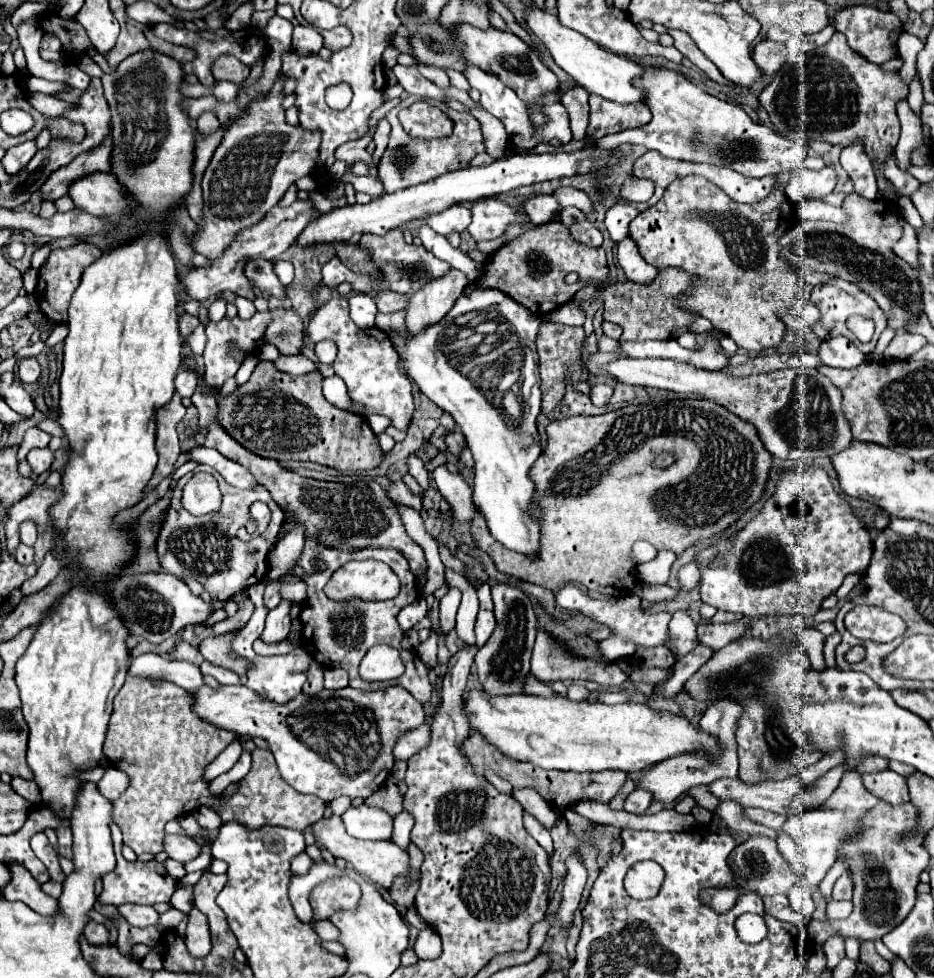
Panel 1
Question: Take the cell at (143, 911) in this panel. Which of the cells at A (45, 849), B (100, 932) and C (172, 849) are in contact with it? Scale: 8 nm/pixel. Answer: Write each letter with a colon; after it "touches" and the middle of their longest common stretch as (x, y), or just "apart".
A: apart
B: apart
C: apart

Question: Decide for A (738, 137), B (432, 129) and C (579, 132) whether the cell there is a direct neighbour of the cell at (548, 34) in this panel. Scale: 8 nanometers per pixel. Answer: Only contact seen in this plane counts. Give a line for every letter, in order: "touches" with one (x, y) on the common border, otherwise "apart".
A: touches (638, 87)
B: apart
C: touches (583, 88)

